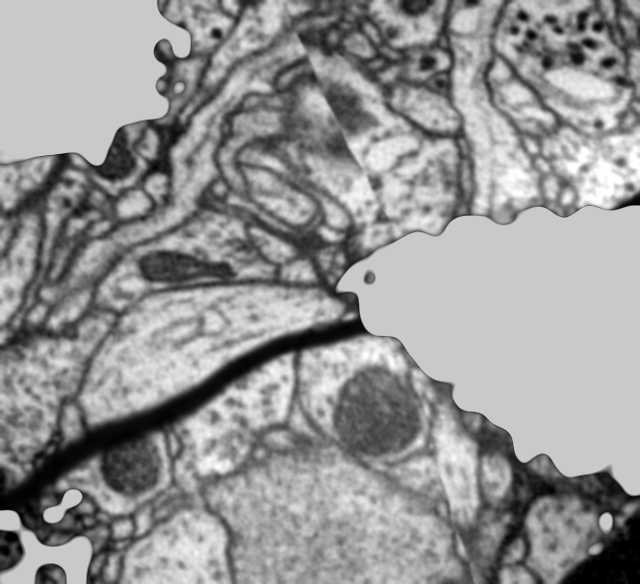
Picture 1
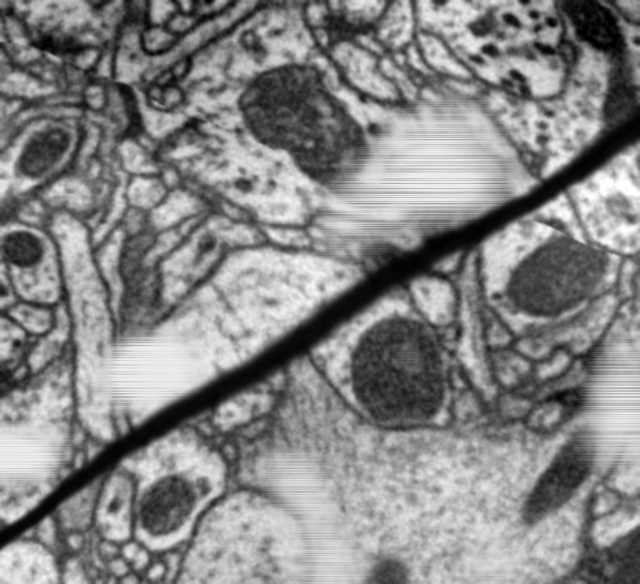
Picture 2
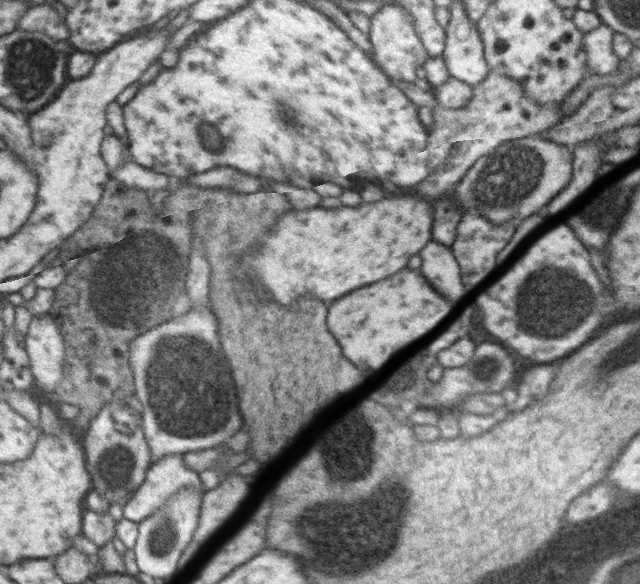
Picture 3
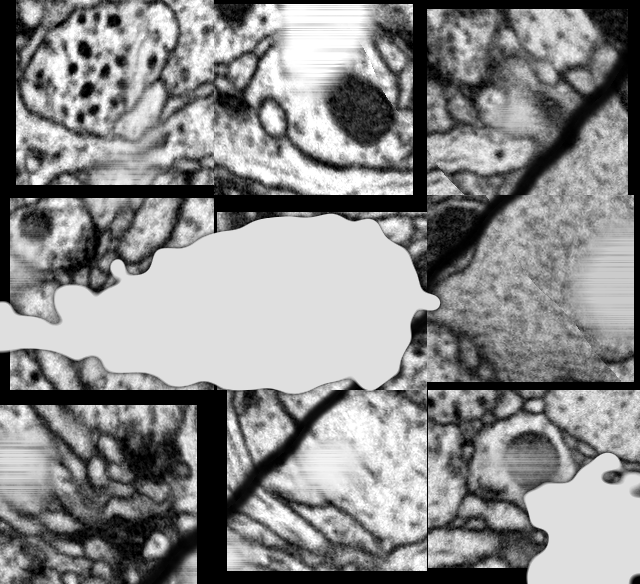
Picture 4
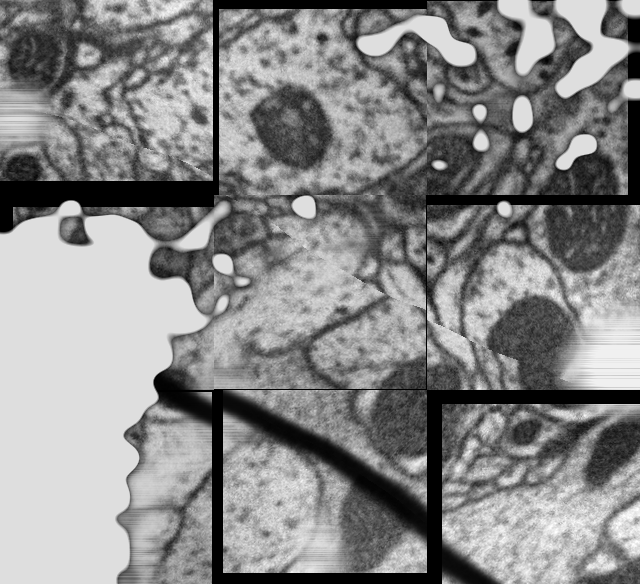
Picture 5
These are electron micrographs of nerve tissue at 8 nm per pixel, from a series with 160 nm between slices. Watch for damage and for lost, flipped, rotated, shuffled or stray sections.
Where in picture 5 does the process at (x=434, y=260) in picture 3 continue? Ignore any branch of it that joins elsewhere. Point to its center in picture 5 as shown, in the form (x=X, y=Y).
(x=405, y=287)

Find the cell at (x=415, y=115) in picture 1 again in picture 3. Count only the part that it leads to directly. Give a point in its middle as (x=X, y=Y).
(x=398, y=48)

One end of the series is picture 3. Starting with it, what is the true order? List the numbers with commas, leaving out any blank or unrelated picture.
3, 5, 2, 4, 1

